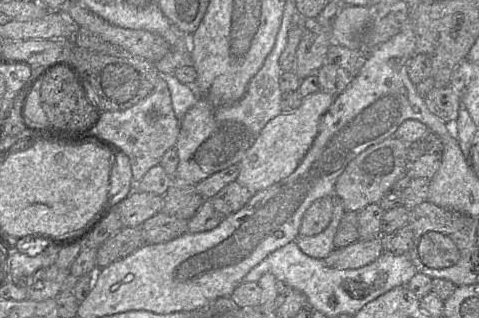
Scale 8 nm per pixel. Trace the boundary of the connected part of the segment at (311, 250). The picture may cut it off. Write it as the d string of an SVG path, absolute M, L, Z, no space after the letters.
M333 193L333 214L327 228L314 236L298 236L295 240L298 247L306 255L315 259L325 259L334 249L334 237L340 221L346 212L339 196Z

